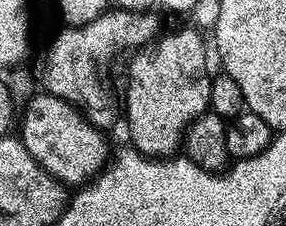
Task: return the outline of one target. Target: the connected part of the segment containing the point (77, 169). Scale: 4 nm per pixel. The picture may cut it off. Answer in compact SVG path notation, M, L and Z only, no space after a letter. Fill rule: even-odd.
M47 92L35 93L33 99L26 106L22 114L20 136L26 149L36 158L37 162L46 172L67 186L82 186L89 183L95 176L105 169L110 153L103 138L105 136L101 129L94 127L87 118L73 105L59 96Z

